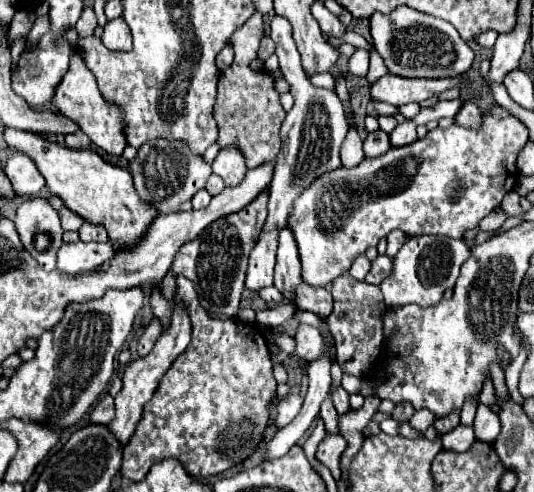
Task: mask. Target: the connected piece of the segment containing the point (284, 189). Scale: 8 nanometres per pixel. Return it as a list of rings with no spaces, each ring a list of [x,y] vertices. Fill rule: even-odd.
[[[274,16],[270,38],[276,42],[276,56],[278,56],[280,70],[290,84],[290,94],[294,96],[294,106],[286,114],[286,120],[280,128],[282,148],[274,160],[274,178],[270,186],[270,200],[268,200],[268,218],[264,224],[264,230],[270,228],[284,228],[290,216],[290,204],[298,198],[298,192],[302,188],[308,188],[318,176],[332,172],[340,168],[340,144],[346,138],[348,126],[344,120],[342,102],[336,96],[336,92],[316,88],[308,80],[302,64],[300,54],[292,38],[290,22],[284,16]]]

